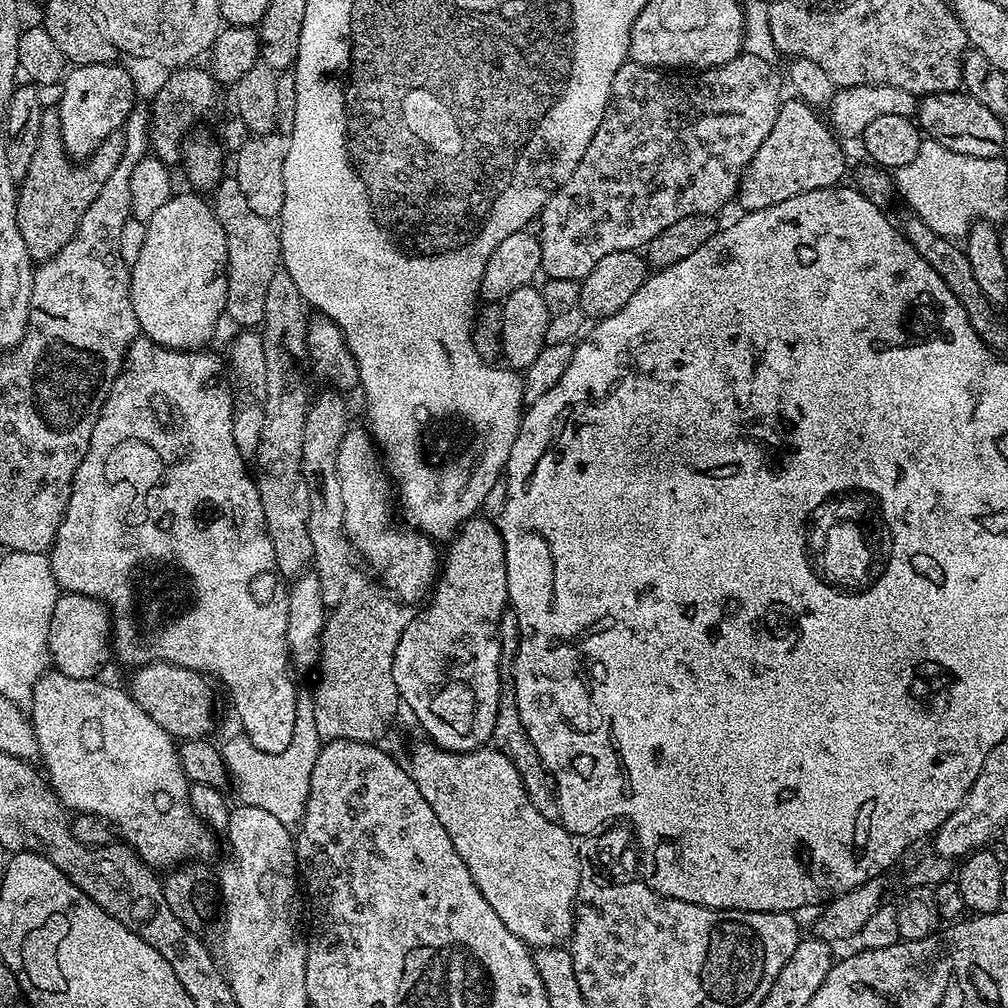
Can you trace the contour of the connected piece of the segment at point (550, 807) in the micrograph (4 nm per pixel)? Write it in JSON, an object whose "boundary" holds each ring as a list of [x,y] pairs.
{"boundary":[[[504,626],[500,630],[500,661],[498,662],[498,674],[500,675],[500,697],[498,698],[498,718],[494,718],[494,730],[492,731],[491,743],[518,770],[518,774],[524,783],[526,794],[530,802],[534,802],[534,810],[542,814],[542,818],[550,818],[559,821],[560,803],[556,793],[556,781],[553,780],[548,768],[542,762],[538,750],[534,750],[534,742],[530,742],[530,734],[526,734],[526,726],[522,726],[522,718],[518,714],[518,702],[514,690],[514,662],[516,651],[520,641],[520,632],[514,626]]]}

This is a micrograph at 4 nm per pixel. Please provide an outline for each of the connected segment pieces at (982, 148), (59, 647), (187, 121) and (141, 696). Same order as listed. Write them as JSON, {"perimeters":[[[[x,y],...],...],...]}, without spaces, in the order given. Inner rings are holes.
{"perimeters":[[[[960,90],[934,92],[923,97],[918,104],[918,124],[926,133],[927,139],[936,140],[958,154],[974,158],[996,158],[1004,152],[1005,121],[990,114],[982,102]]],[[[77,592],[57,595],[54,614],[50,614],[48,635],[48,659],[51,667],[66,674],[66,678],[97,679],[101,675],[104,663],[110,660],[111,634],[112,617],[104,601]]],[[[185,66],[169,71],[164,85],[156,92],[150,103],[150,148],[167,166],[179,165],[186,137],[192,127],[216,104],[218,85],[211,71],[204,72],[200,66]],[[189,131],[189,132],[188,132]],[[188,132],[188,133],[187,133]],[[185,135],[185,136],[184,136]]],[[[144,664],[131,673],[132,688],[130,694],[162,730],[169,732],[177,741],[203,740],[209,735],[208,731],[216,724],[216,704],[212,701],[212,688],[207,684],[205,673],[195,672],[177,664]]]]}

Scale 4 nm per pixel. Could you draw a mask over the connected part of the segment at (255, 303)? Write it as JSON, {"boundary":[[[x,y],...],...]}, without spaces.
{"boundary":[[[235,178],[221,180],[220,185],[211,193],[210,203],[226,234],[228,285],[224,311],[227,319],[240,324],[236,326],[241,329],[255,329],[263,325],[266,314],[266,289],[270,286],[270,278],[274,278],[282,264],[280,233],[273,221],[262,218],[262,214],[254,214],[254,210],[250,210],[249,204],[246,203],[246,194],[242,194],[242,186],[238,186]]]}

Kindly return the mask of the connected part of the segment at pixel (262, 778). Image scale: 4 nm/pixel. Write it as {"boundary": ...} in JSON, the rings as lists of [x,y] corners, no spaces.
{"boundary":[[[302,686],[296,691],[293,737],[285,752],[266,754],[254,746],[243,732],[237,732],[224,744],[221,743],[220,749],[234,788],[236,784],[239,803],[261,807],[273,814],[278,822],[294,828],[304,816],[310,776],[323,745],[315,725],[313,691]]]}

